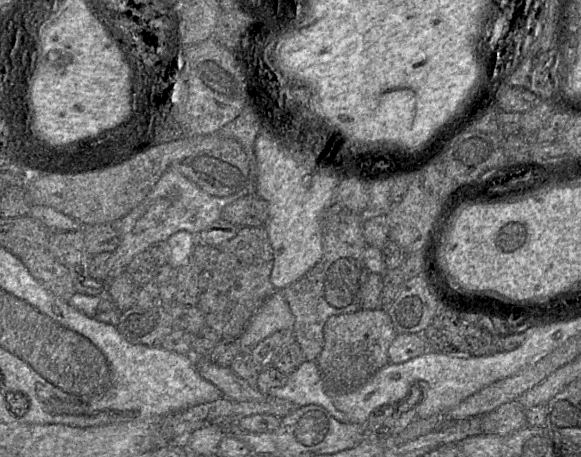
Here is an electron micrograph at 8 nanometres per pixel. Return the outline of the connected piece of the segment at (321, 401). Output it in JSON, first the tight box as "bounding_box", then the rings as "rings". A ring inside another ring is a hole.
{"bounding_box":[270,360,348,422],"rings":[[[306,360],[302,363],[296,371],[288,375],[284,386],[270,390],[270,397],[290,401],[296,407],[319,405],[338,421],[348,422],[346,415],[332,402],[316,361]]]}

